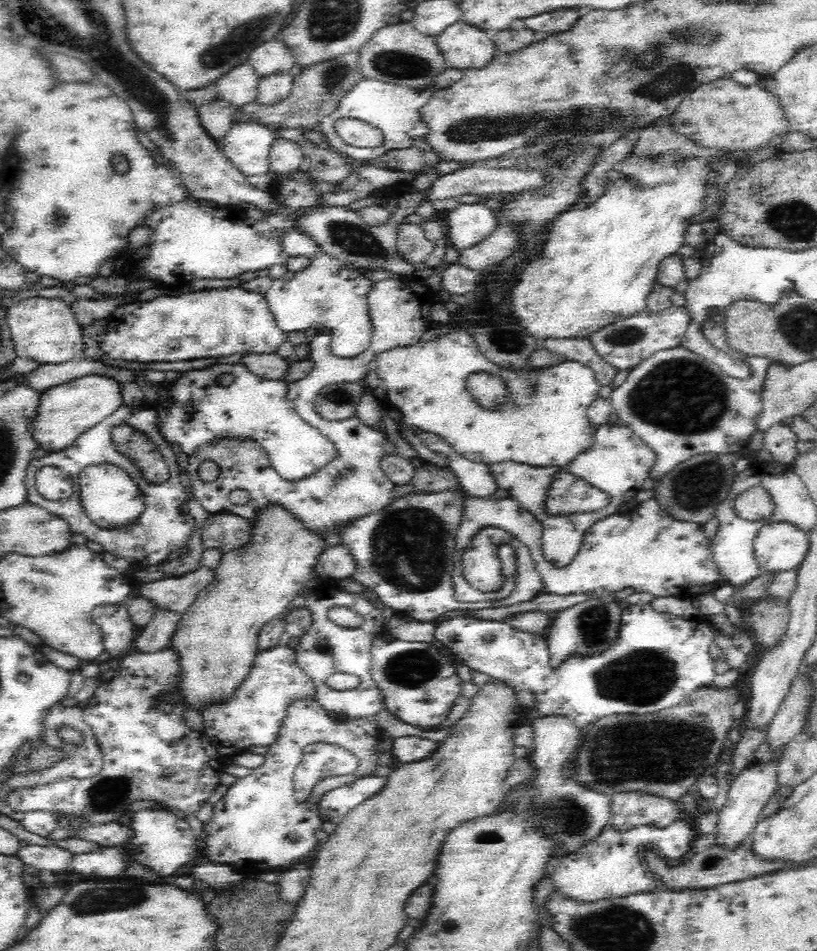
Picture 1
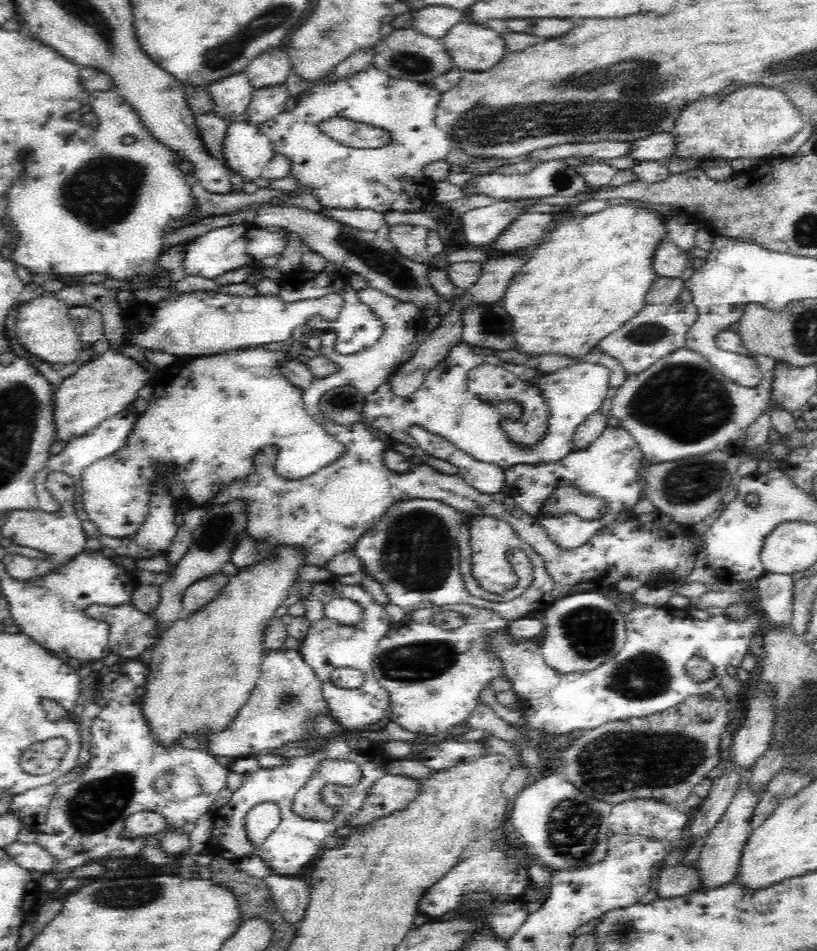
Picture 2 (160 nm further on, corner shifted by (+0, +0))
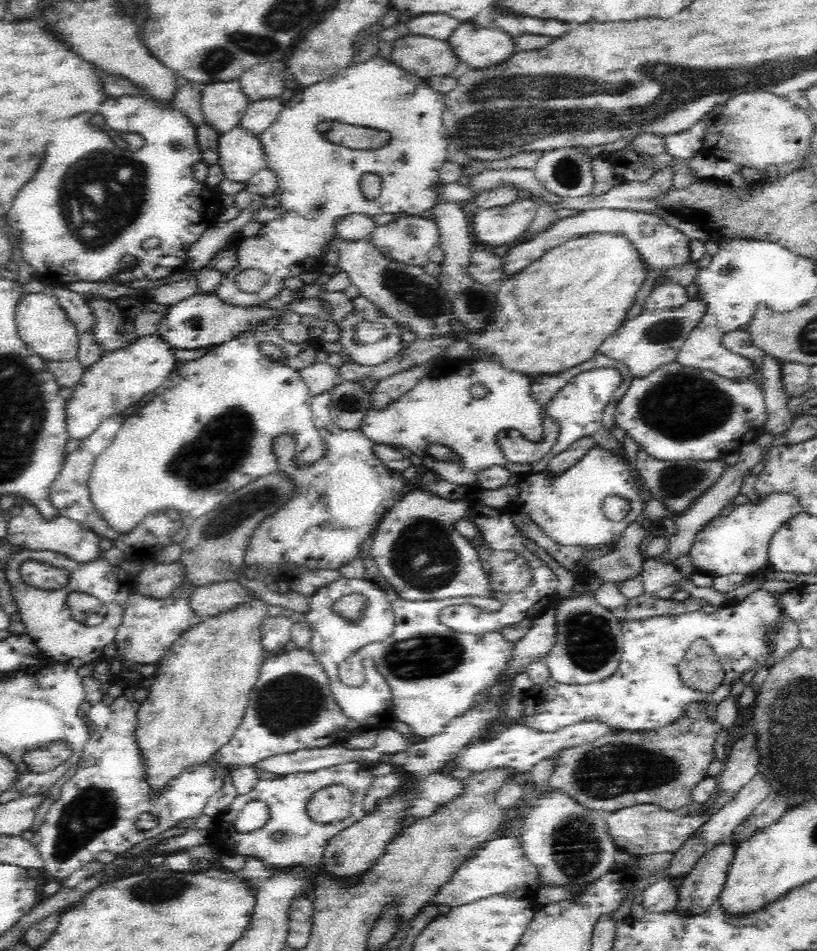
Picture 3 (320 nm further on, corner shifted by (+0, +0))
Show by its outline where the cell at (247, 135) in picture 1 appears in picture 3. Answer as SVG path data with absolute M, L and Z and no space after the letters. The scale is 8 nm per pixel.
M242 126L220 135L219 163L225 178L236 182L250 180L267 166L266 151L260 137Z

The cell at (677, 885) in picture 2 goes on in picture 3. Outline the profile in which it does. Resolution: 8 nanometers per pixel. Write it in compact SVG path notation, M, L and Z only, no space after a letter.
M664 878L644 890L641 904L646 912L666 912L676 909L679 899L678 883L670 878Z

